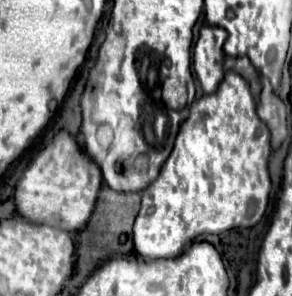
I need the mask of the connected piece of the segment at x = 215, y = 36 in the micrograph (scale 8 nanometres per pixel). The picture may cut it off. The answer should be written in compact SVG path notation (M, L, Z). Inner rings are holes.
M204 24L200 30L200 36L194 44L192 66L202 84L202 90L206 94L216 90L216 86L220 84L220 78L224 76L224 70L222 70L224 40L226 40L224 28Z

